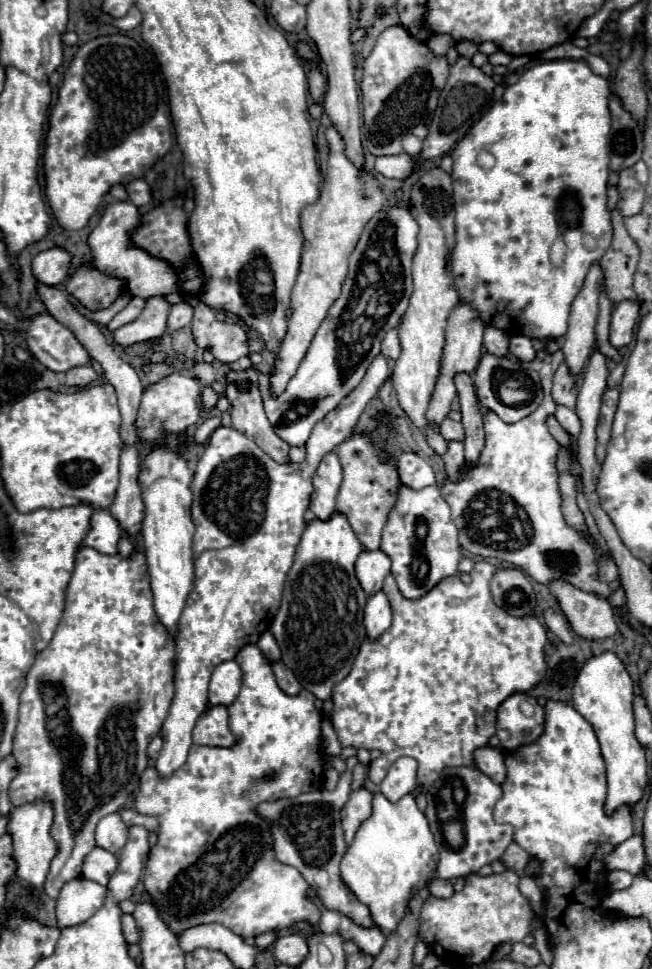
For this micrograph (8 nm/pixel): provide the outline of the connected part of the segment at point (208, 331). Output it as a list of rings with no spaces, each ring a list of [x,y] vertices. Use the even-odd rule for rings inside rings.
[[[200,302],[194,308],[192,332],[202,348],[210,348],[218,362],[232,364],[248,356],[248,332],[242,324],[218,322],[214,310]]]

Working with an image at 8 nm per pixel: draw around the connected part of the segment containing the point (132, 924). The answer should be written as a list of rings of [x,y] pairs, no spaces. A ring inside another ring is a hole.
[[[124,914],[122,916],[122,932],[128,944],[136,944],[138,942],[138,930],[136,930],[136,920],[132,914]]]

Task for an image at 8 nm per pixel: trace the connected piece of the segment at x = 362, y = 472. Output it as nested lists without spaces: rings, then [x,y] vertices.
[[[364,432],[350,434],[334,452],[338,454],[342,470],[344,470],[340,492],[336,498],[336,508],[342,514],[346,514],[352,530],[362,542],[362,548],[366,550],[380,548],[382,530],[386,526],[388,514],[396,506],[398,488],[400,488],[400,476],[396,470],[396,462],[394,458],[382,460],[380,458],[382,448],[378,448],[374,440],[370,438],[370,434],[364,434]]]

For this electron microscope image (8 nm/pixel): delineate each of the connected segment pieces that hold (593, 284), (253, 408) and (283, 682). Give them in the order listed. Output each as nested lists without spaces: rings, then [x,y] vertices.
[[[592,264],[580,294],[572,302],[568,332],[562,342],[566,366],[574,378],[584,372],[590,358],[592,346],[596,344],[596,316],[598,316],[598,294],[604,284],[604,272],[600,264]]]
[[[252,366],[248,370],[228,370],[226,374],[226,392],[224,392],[232,404],[230,416],[232,416],[232,424],[238,432],[242,432],[246,438],[250,438],[252,442],[256,442],[256,446],[260,446],[270,458],[274,458],[276,462],[288,462],[288,444],[272,430],[272,424],[266,418],[264,412],[264,404],[262,404],[262,394],[260,394],[260,382],[258,382],[258,370]]]
[[[278,660],[278,662],[274,662],[274,666],[272,666],[272,670],[274,670],[274,676],[276,676],[276,682],[278,682],[278,686],[286,692],[286,694],[298,694],[300,692],[300,682],[296,680],[296,676],[292,674],[292,670],[288,668],[288,666],[284,666],[284,662],[282,660]]]

